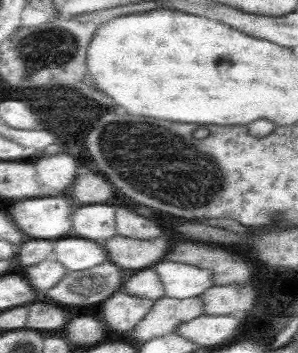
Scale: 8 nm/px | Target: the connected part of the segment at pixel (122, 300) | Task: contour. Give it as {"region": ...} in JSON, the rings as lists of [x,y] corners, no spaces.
{"region":[[[117,291],[110,296],[110,300],[102,302],[102,312],[99,320],[104,323],[109,332],[126,332],[133,326],[136,326],[142,316],[148,314],[150,306],[154,301],[140,299],[127,294],[126,292]]]}

